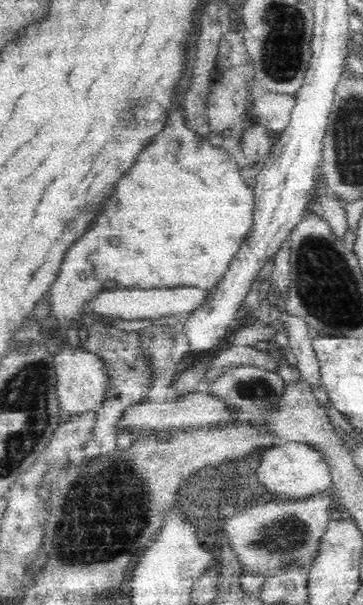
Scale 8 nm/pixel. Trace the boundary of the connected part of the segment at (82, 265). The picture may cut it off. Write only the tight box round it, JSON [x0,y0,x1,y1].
[46,96,254,336]

